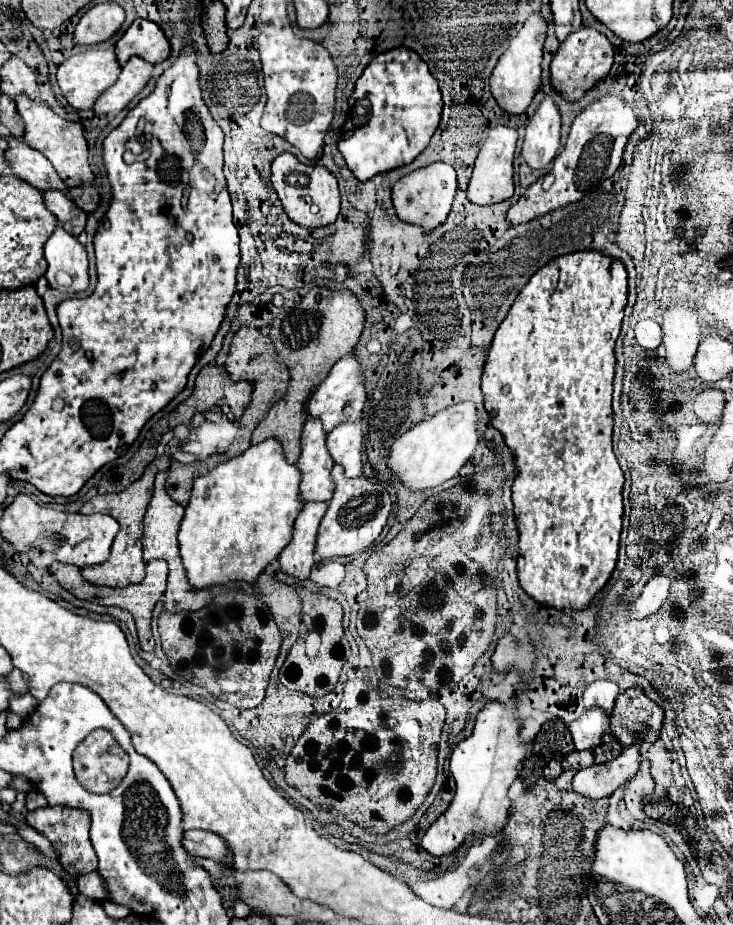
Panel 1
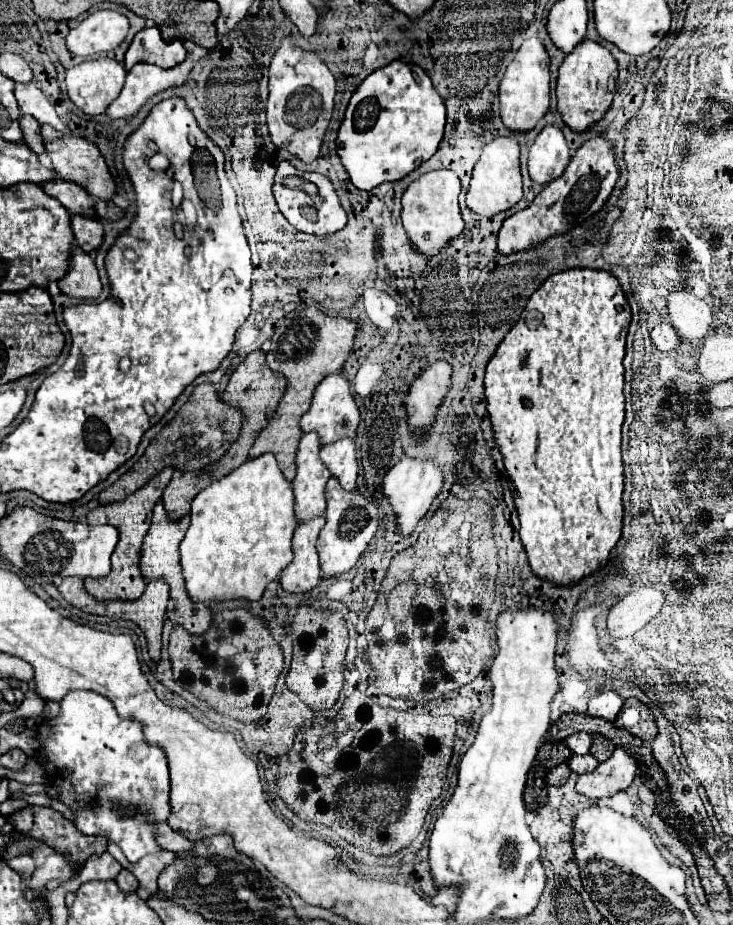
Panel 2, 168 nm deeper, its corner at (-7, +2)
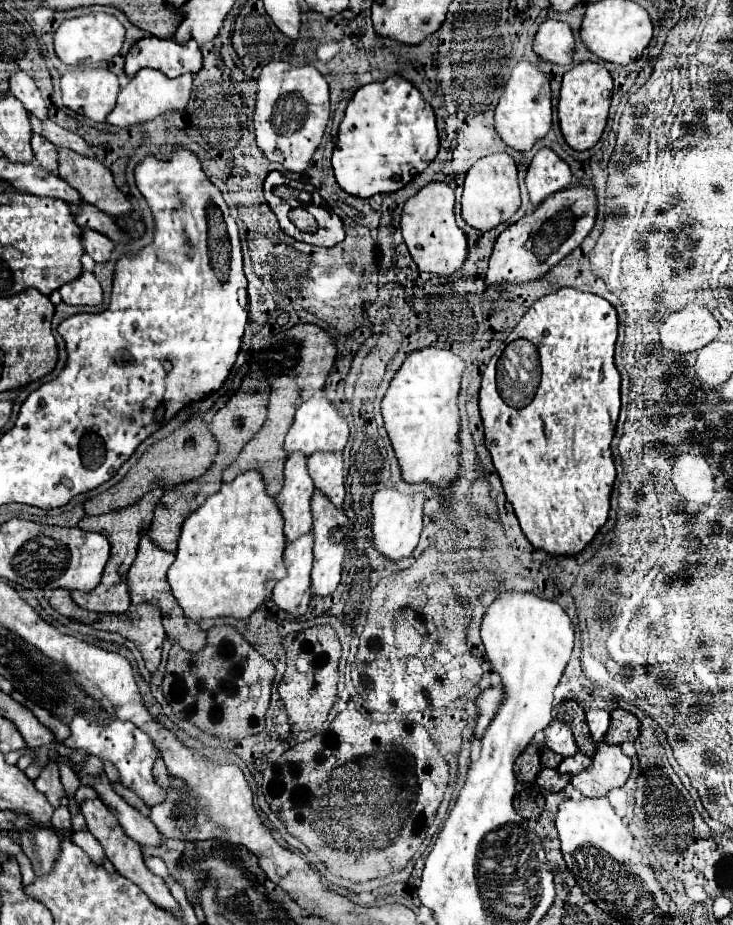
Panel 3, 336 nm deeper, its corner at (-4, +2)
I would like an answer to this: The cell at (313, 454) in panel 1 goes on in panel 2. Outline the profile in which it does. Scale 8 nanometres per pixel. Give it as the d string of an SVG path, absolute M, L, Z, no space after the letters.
M316 433L302 435L302 441L298 445L296 453L296 477L292 481L294 491L294 511L298 523L310 521L318 515L324 515L326 509L326 497L324 487L330 479L330 471L322 461L318 461L320 453L320 441Z

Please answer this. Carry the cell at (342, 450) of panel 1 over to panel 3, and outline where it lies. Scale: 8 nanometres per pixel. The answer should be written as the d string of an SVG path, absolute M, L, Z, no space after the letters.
M313 453L307 465L315 481L315 489L325 493L331 499L331 503L343 505L345 499L343 453Z

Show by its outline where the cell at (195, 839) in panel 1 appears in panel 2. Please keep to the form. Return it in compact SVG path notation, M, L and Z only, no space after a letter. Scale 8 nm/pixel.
M158 823L154 829L154 837L156 843L166 849L166 851L174 851L174 853L182 853L186 849L190 849L190 839L180 837L180 833L172 831L166 823Z

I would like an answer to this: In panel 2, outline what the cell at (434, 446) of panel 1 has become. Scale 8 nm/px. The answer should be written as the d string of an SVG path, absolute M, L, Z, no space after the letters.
M402 457L384 477L382 481L382 493L390 501L390 507L396 517L396 527L402 537L408 537L418 521L428 513L432 501L442 489L442 469L434 461L420 461L420 459L410 459Z

